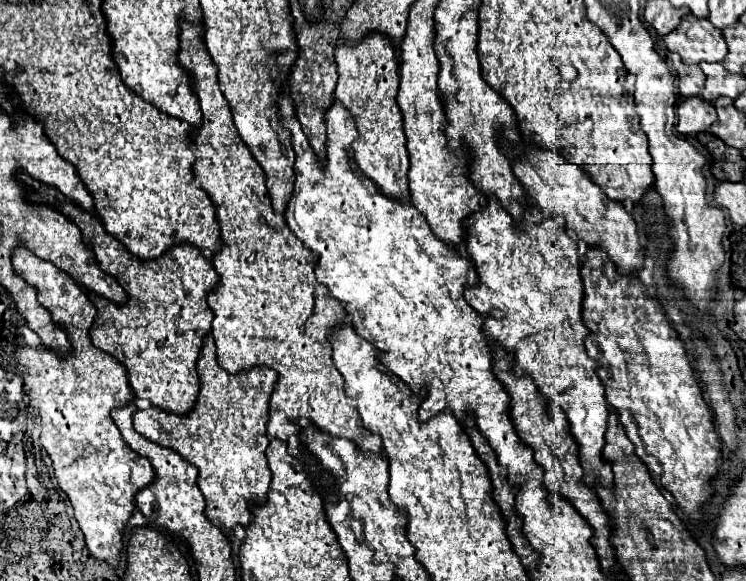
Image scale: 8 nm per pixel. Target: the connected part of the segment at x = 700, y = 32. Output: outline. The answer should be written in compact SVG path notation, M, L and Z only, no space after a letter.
M685 15L681 25L665 35L665 47L679 53L681 61L691 63L721 63L727 55L727 45L719 29L711 25L709 19L697 19L695 15Z

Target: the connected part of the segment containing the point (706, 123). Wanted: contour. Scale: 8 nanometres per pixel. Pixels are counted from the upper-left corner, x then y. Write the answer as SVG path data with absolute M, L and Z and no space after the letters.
M687 97L677 107L677 131L681 135L697 135L707 131L715 119L715 107L703 101L703 97Z

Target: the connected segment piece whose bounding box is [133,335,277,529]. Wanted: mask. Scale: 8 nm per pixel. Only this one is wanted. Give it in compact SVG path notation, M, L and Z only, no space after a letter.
M207 335L203 339L203 349L197 361L197 373L199 373L199 397L191 409L191 413L185 415L175 415L167 413L157 407L149 407L143 411L137 411L133 415L133 427L149 441L171 447L181 453L183 459L191 461L191 465L197 465L199 469L199 479L197 485L205 497L205 515L219 527L233 529L235 525L245 527L251 521L251 503L263 503L269 491L271 483L271 471L267 467L265 459L265 449L269 445L267 439L267 419L269 419L269 397L273 393L277 373L269 367L251 367L239 373L227 373L217 365L215 359L215 345L213 337Z

